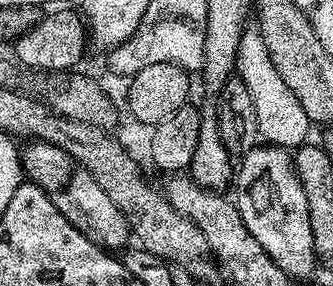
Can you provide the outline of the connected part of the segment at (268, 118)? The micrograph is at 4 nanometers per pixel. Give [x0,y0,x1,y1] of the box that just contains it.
[237,28,312,148]

